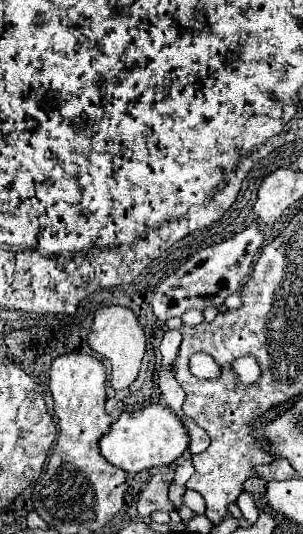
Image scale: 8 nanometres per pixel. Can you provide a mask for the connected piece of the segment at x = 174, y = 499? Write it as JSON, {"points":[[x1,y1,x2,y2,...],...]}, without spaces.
{"points":[[172,483,169,487,169,499,177,509,184,506,183,503,184,490,187,490,186,486,180,486,175,483]]}

